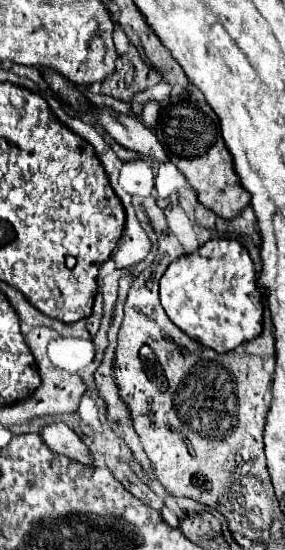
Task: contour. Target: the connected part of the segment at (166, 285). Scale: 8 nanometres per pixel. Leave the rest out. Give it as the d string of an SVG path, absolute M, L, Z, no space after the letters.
M211 239L195 253L179 257L161 277L161 303L169 319L191 339L217 353L255 339L263 329L265 289L257 285L247 249L231 239Z

